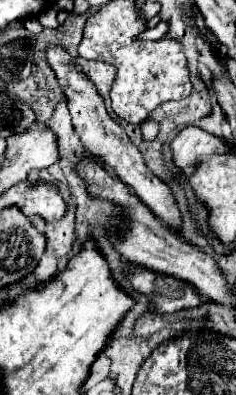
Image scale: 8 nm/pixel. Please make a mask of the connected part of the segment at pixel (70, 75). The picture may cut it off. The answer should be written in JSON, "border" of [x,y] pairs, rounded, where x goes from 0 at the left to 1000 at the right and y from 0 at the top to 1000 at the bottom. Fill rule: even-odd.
{"border":[[[208,119],[199,124],[199,154],[225,170],[225,180],[242,185],[250,215],[275,230],[284,261],[292,261],[292,281],[309,296],[309,322],[343,347],[343,362],[428,403],[428,418],[470,433],[479,443],[496,443],[521,463],[538,463],[572,494],[657,539],[657,549],[674,549],[674,559],[691,559],[716,580],[758,585],[767,580],[767,534],[742,514],[742,499],[725,489],[725,478],[631,433],[631,423],[606,408],[606,392],[581,382],[581,372],[555,362],[555,352],[538,347],[538,337],[453,291],[445,266],[428,241],[411,235],[403,215],[369,200],[360,185],[335,185],[301,139],[284,129],[267,129],[258,119]]]}

